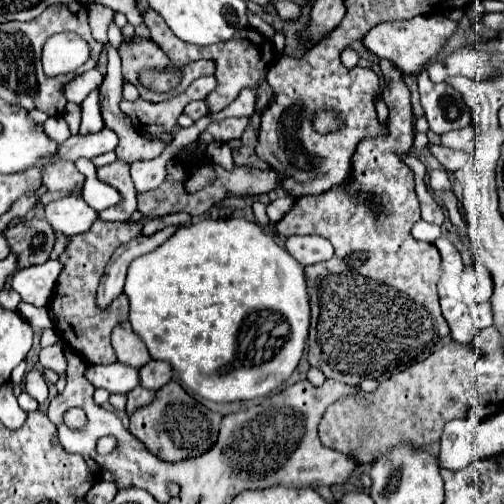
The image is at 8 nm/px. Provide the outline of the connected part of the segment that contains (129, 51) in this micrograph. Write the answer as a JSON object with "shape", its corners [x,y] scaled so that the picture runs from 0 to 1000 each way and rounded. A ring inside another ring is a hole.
{"shape":[[[242,77],[234,105],[242,117],[242,149],[266,169],[274,169],[278,137],[329,129],[329,109],[302,77]]]}

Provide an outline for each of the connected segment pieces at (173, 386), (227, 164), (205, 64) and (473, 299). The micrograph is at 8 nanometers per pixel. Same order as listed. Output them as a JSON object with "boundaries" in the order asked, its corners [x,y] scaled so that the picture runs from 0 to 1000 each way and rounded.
{"boundaries":[[[[349,756],[329,760],[321,772],[313,772],[310,792],[290,804],[290,812],[274,812],[266,827],[258,827],[258,859],[290,883],[290,891],[310,903],[321,915],[353,919],[365,911],[385,911],[405,903],[421,891],[421,883],[433,875],[433,851],[437,851],[440,823],[417,815],[389,792],[381,792]]],[[[417,284],[413,288],[413,312],[429,319],[429,327],[444,331],[448,339],[464,335],[464,319],[460,319],[460,300],[448,284]]],[[[397,117],[397,121],[385,121],[373,133],[365,133],[365,177],[401,149],[425,149],[425,121]]],[[[944,526],[917,550],[917,589],[925,601],[960,601],[976,585],[976,550],[964,530]]]]}

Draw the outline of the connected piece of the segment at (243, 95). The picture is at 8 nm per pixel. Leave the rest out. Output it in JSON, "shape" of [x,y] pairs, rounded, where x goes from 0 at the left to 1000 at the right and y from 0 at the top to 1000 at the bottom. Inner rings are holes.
{"shape":[[[488,173],[476,181],[476,188],[437,224],[421,224],[425,240],[440,240],[448,232],[496,232],[508,216],[508,196],[512,196],[512,173]]]}

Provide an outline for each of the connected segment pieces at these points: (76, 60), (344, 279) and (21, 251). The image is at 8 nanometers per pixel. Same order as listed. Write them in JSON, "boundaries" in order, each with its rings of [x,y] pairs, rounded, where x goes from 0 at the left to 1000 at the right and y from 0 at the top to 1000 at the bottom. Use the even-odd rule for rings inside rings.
{"boundaries":[[[[115,65],[99,73],[83,101],[91,149],[123,149],[151,141],[179,113],[179,93],[147,65]]],[[[758,117],[754,137],[762,149],[758,188],[770,212],[770,236],[762,252],[770,256],[770,264],[750,272],[726,272],[710,284],[698,315],[694,359],[687,359],[683,367],[667,367],[639,387],[607,387],[587,395],[583,411],[560,431],[560,438],[548,442],[548,458],[556,466],[619,462],[647,470],[663,486],[663,510],[655,518],[603,534],[619,617],[611,716],[619,728],[631,728],[651,752],[679,756],[687,764],[714,764],[722,752],[758,756],[786,736],[841,716],[893,665],[865,581],[865,562],[877,546],[873,502],[857,482],[825,478],[813,466],[813,454],[833,435],[833,411],[821,383],[821,339],[798,319],[794,308],[794,296],[813,296],[821,280],[813,181],[798,157],[798,141],[778,121]]],[[[91,435],[48,438],[12,458],[20,494],[36,506],[36,534],[95,518],[107,486],[107,454]]]]}

